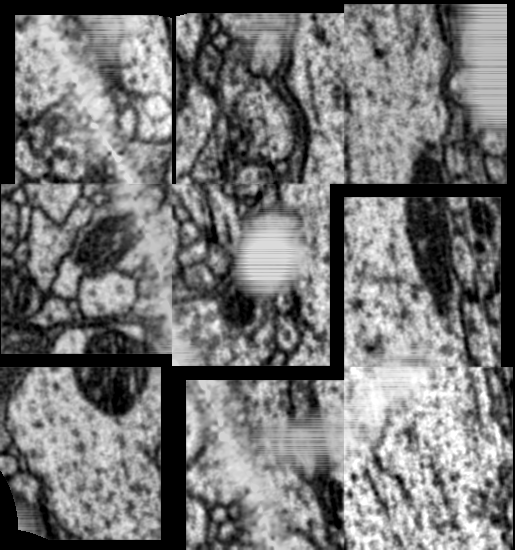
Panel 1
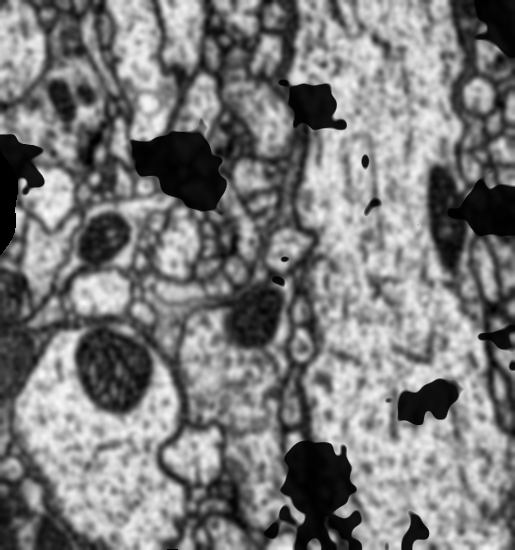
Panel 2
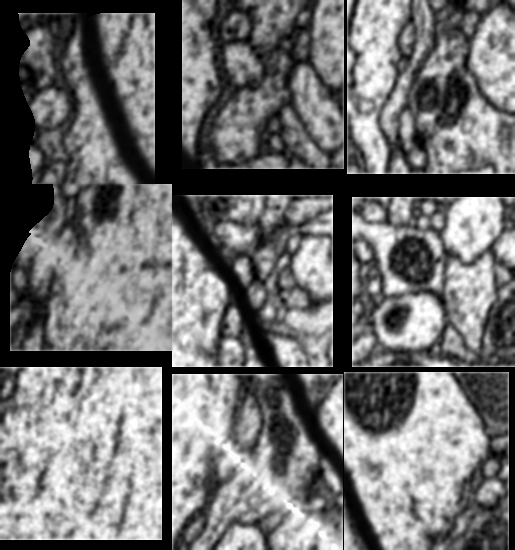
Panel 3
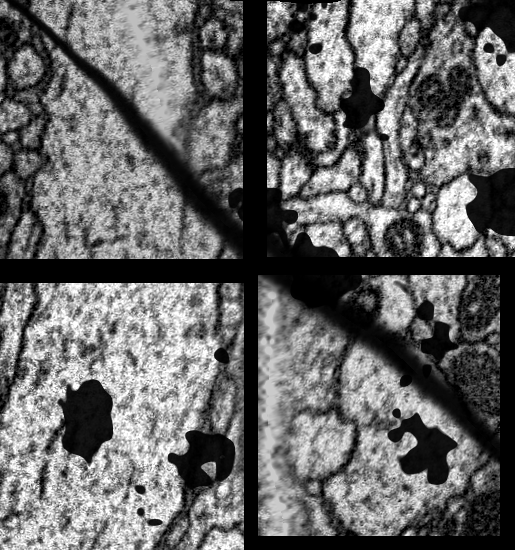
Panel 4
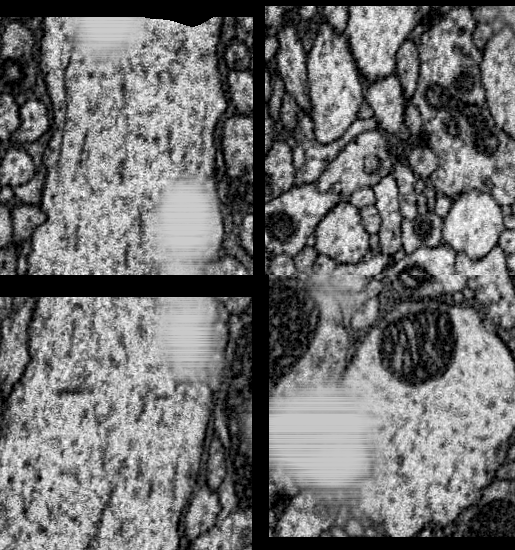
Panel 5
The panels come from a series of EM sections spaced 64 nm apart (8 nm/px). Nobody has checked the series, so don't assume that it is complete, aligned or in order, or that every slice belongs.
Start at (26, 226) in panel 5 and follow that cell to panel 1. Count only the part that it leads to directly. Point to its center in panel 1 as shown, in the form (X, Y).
(457, 201)

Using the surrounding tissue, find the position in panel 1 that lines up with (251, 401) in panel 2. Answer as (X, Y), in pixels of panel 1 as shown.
(260, 404)

